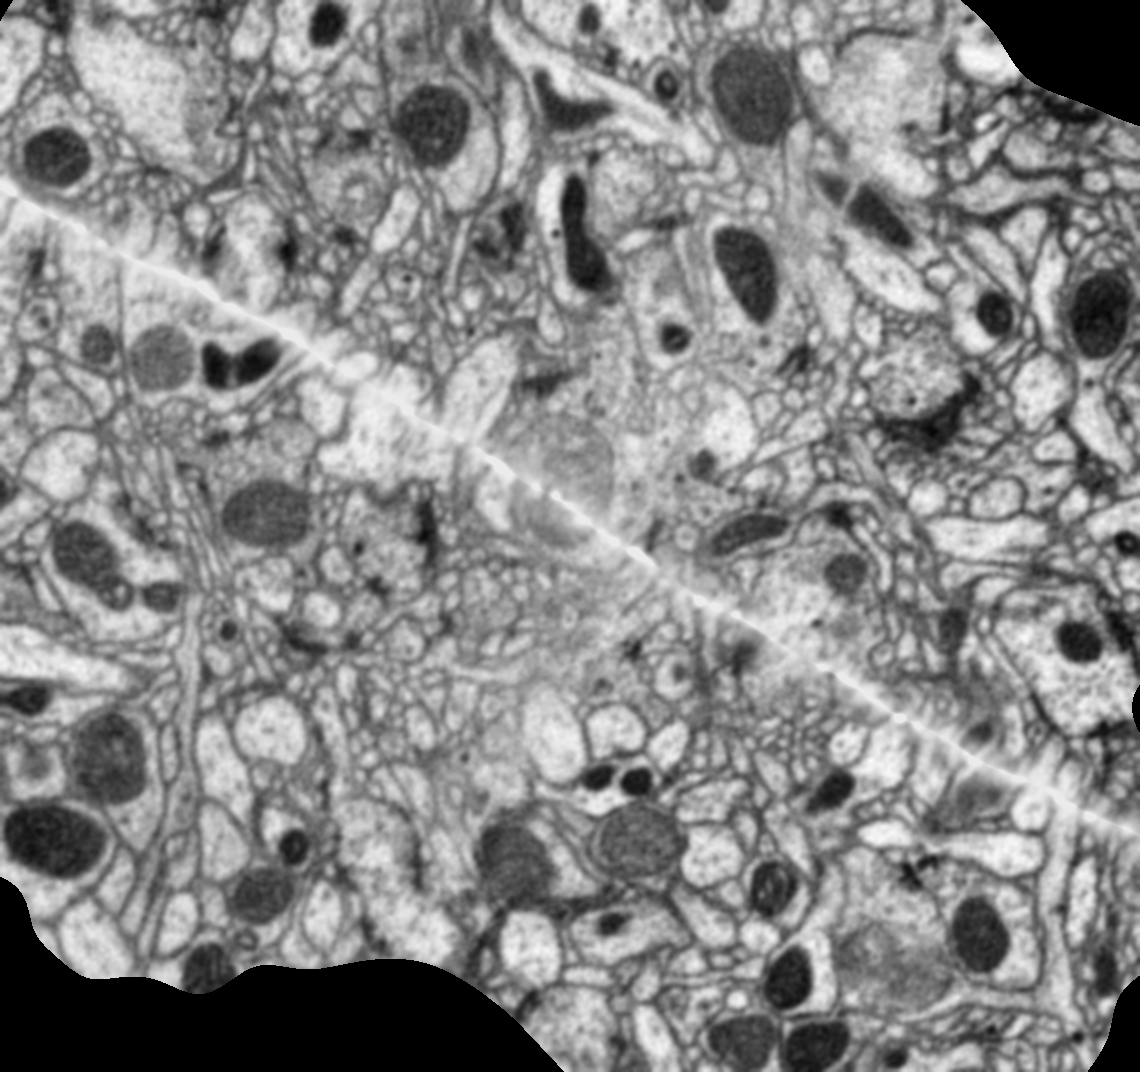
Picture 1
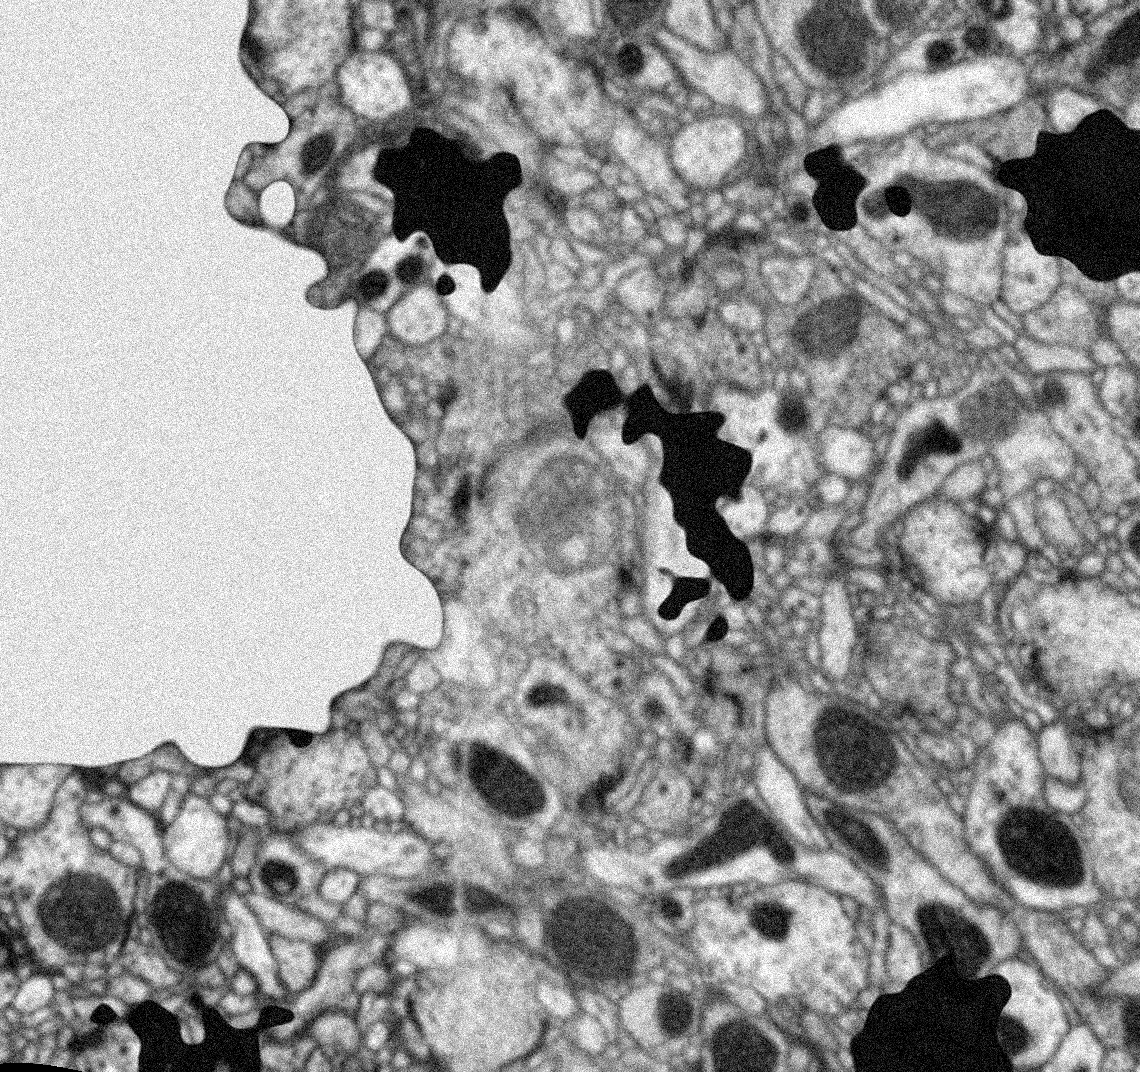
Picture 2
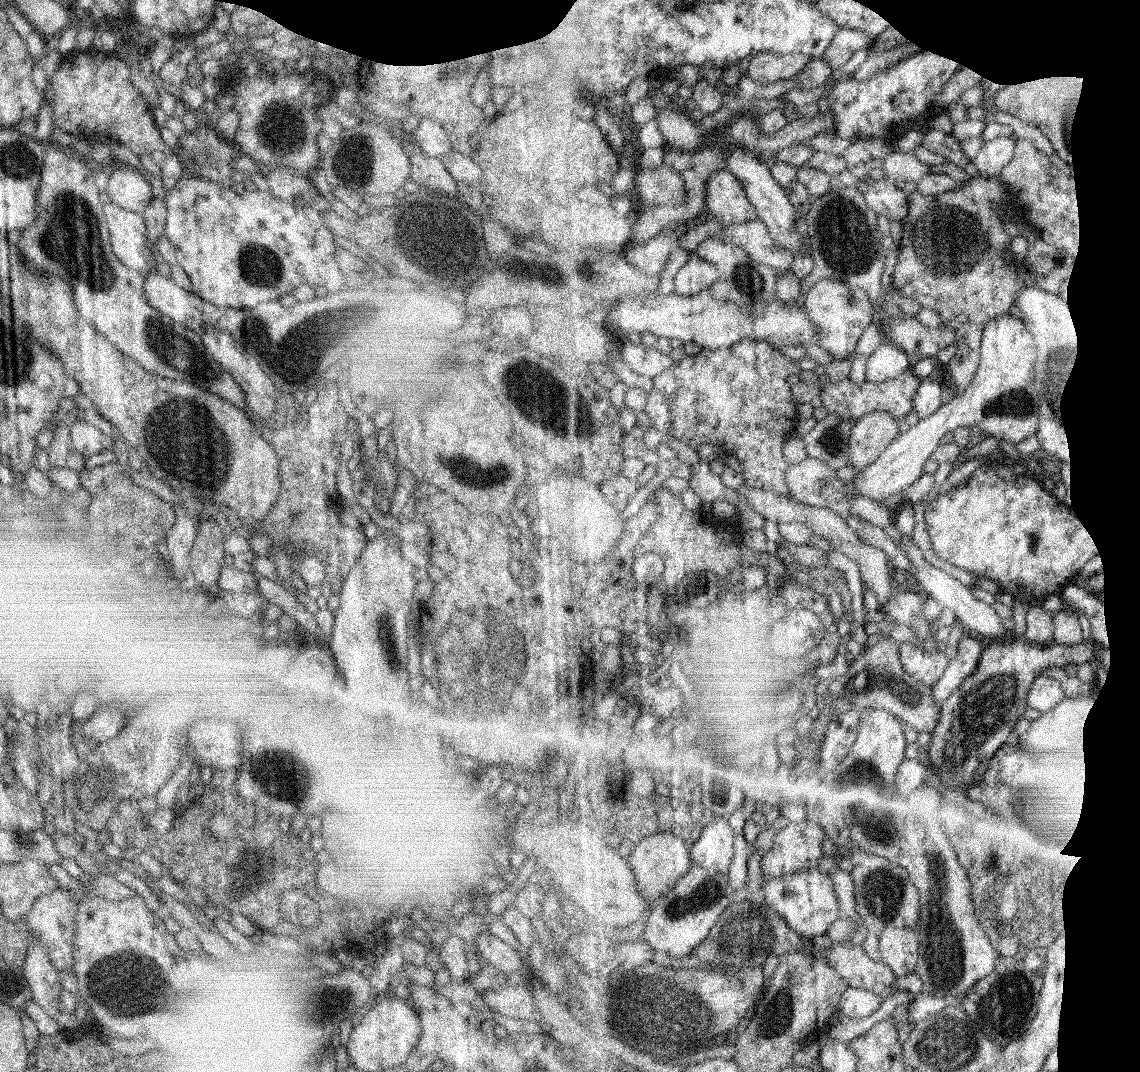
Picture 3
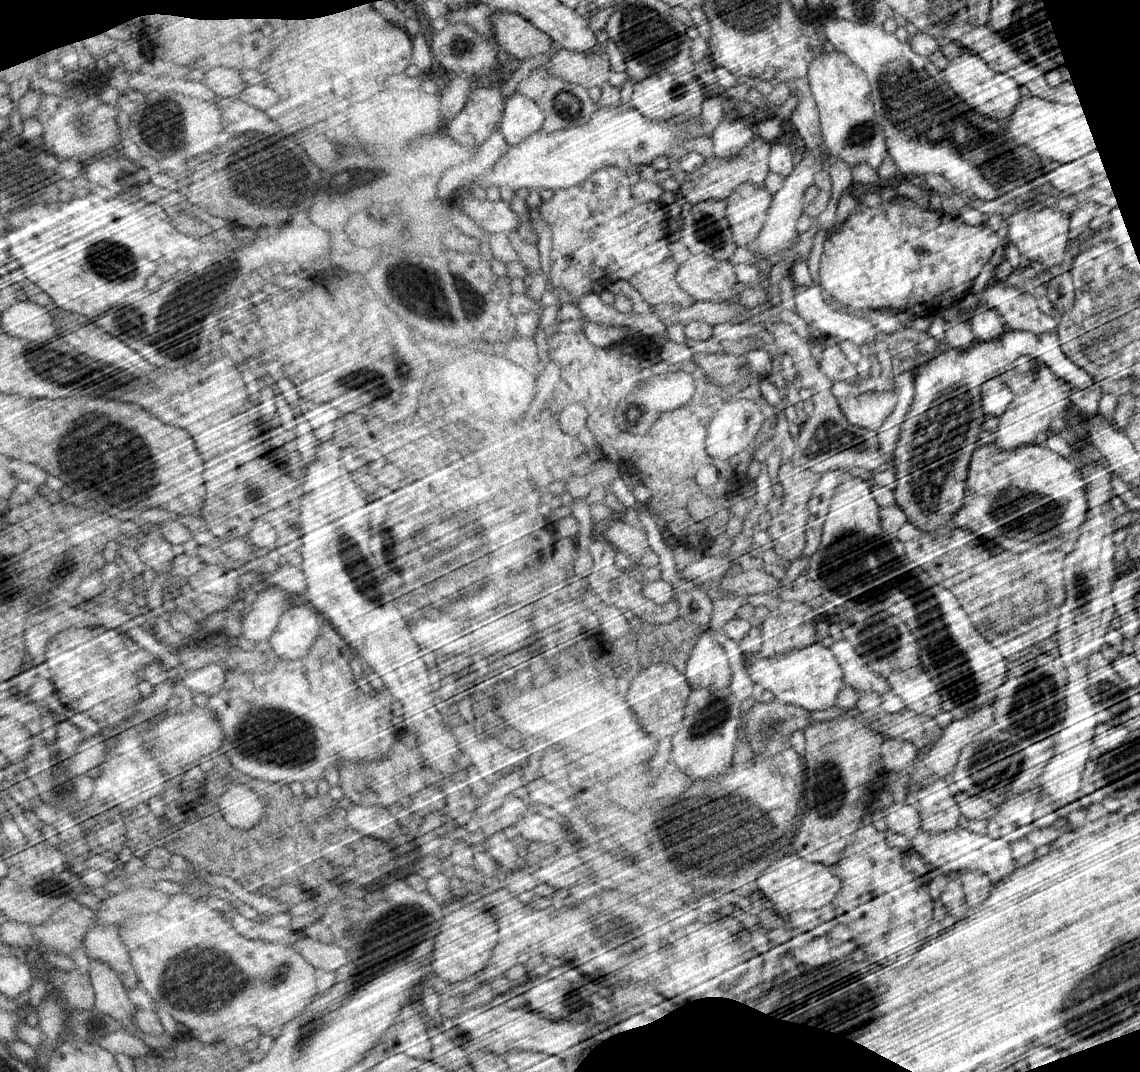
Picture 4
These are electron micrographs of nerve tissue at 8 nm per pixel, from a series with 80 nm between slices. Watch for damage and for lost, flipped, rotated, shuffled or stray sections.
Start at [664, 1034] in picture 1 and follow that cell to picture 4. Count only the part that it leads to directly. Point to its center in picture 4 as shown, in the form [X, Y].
[957, 851]

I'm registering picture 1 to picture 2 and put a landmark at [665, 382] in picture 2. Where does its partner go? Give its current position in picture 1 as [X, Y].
[430, 553]

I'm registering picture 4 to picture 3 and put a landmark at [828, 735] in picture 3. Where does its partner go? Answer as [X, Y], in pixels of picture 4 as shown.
[801, 510]

